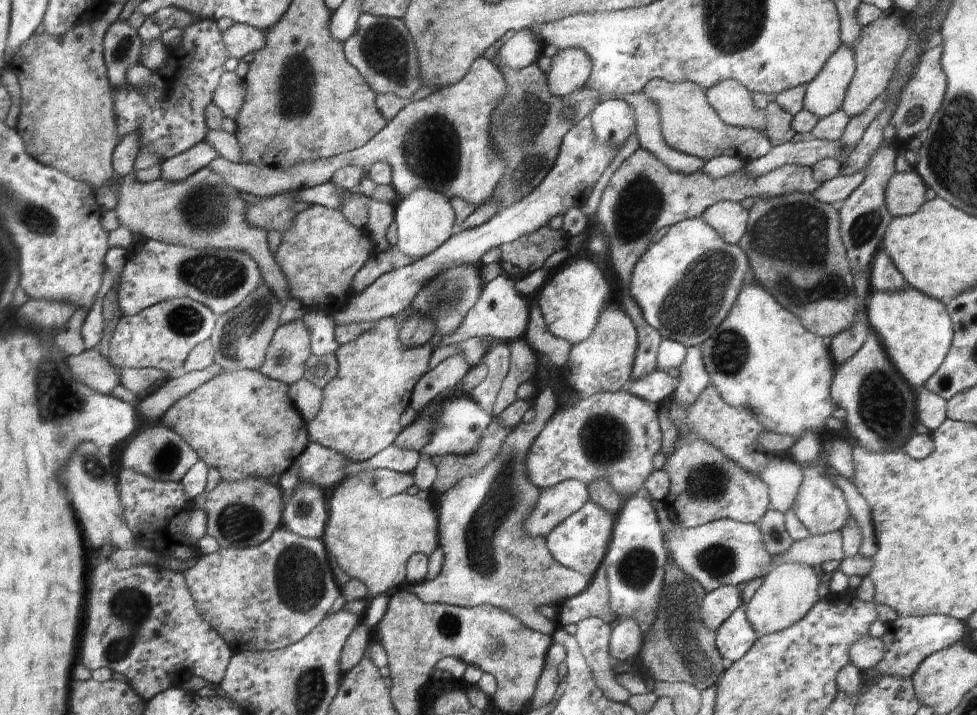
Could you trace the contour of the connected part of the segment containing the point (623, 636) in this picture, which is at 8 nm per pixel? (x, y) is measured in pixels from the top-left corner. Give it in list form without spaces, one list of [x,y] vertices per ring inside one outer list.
[[[622,618],[611,631],[608,652],[615,662],[629,662],[640,652],[643,640],[644,636],[636,618]]]

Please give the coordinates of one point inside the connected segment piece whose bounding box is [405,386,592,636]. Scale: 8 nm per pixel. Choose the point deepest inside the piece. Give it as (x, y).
(489, 558)

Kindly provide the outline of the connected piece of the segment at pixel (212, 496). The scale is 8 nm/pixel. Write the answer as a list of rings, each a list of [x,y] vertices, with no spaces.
[[[248,476],[240,482],[224,482],[214,490],[206,490],[199,504],[208,517],[208,533],[216,538],[221,548],[255,547],[266,542],[280,528],[284,500],[280,488],[270,486],[262,477]]]

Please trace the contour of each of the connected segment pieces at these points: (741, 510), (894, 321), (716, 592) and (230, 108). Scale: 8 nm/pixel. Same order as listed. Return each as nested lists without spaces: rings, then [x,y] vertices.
[[[690,434],[679,438],[676,450],[666,457],[663,467],[671,478],[671,487],[664,500],[667,516],[674,524],[692,528],[714,522],[718,519],[732,519],[757,524],[768,506],[768,488],[735,460],[725,457],[720,449],[707,440],[694,438]]]
[[[909,285],[898,292],[878,292],[873,289],[866,303],[868,324],[880,334],[888,356],[892,357],[900,374],[917,391],[940,368],[952,344],[954,329],[944,304],[938,298]]]
[[[720,585],[718,588],[706,592],[702,602],[702,619],[704,626],[717,631],[728,616],[743,605],[742,593],[735,586]]]
[[[227,70],[216,92],[215,103],[224,110],[226,117],[236,121],[240,116],[240,108],[244,104],[246,92],[248,92],[248,84],[245,79],[240,78],[237,72]]]

